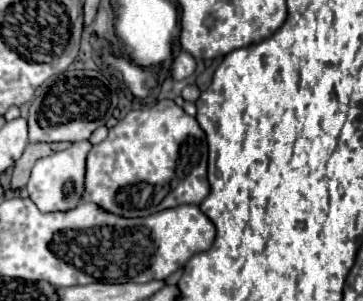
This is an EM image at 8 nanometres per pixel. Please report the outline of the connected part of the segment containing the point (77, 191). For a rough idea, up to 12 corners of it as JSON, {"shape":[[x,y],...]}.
{"shape":[[89,141],[43,157],[27,183],[43,211],[81,201]]}

